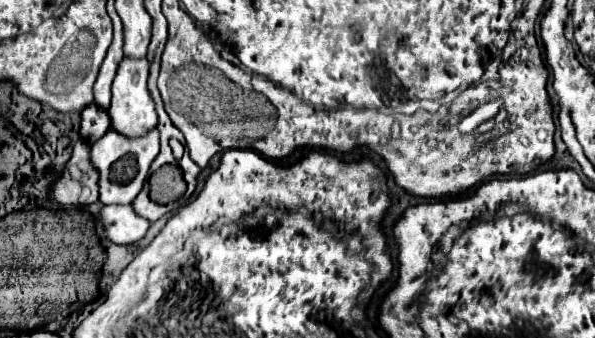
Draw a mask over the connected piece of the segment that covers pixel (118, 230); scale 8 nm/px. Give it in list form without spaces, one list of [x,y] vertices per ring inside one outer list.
[[[107,205],[99,209],[103,225],[101,235],[115,245],[131,245],[139,241],[149,229],[149,221],[139,217],[131,205]]]

